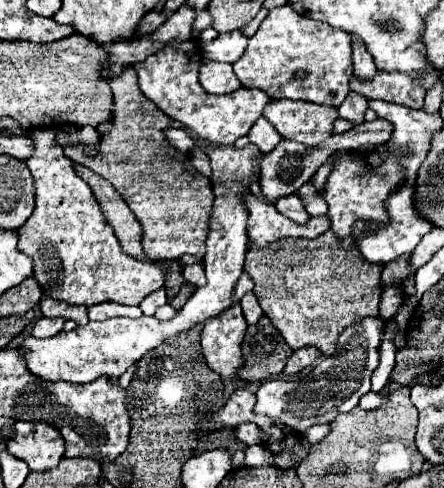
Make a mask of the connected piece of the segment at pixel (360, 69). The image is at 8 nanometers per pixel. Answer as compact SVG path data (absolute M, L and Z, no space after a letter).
M353 38L353 68L355 68L355 76L361 78L363 82L369 82L369 78L377 74L373 56L369 56L365 44L359 38Z

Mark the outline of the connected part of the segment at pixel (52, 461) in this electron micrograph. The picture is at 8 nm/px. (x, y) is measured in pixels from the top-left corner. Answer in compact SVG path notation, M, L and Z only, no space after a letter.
M15 422L15 436L7 440L7 450L15 458L27 462L31 470L49 470L59 464L65 454L61 434L41 422Z

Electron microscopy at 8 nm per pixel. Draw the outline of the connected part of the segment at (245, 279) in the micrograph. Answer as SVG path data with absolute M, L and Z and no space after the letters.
M241 274L241 278L237 280L237 286L235 286L235 290L233 290L233 304L237 304L237 302L241 300L241 296L247 294L249 290L253 290L251 278L249 278L247 274Z

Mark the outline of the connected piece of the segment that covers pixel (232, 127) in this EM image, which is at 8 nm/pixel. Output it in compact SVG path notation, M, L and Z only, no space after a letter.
M191 40L181 44L179 50L161 50L134 65L139 88L149 100L155 102L161 112L179 120L187 130L197 134L199 140L217 146L231 146L237 138L247 136L249 128L261 116L265 104L269 102L269 96L261 90L249 88L239 88L225 96L207 94L197 80L201 60L201 50Z

